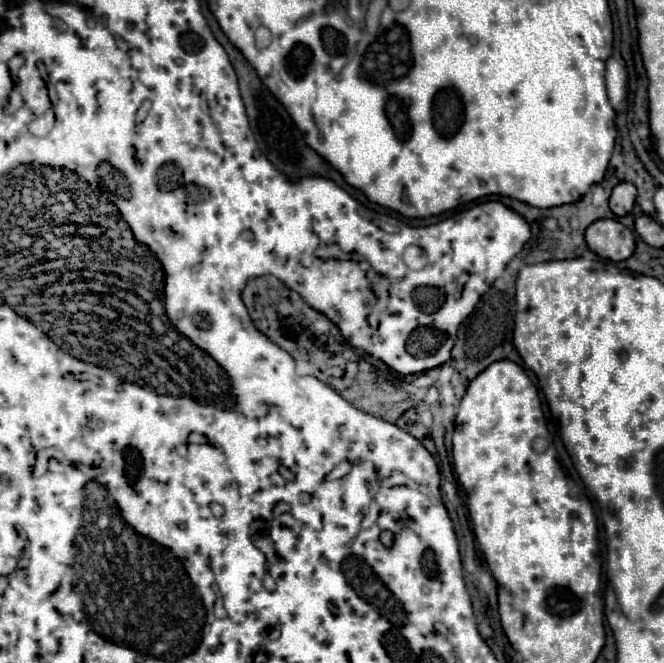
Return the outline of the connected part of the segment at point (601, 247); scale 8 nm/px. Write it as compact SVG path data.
M617 220L593 222L585 232L585 240L589 250L613 262L627 260L635 250L633 232Z

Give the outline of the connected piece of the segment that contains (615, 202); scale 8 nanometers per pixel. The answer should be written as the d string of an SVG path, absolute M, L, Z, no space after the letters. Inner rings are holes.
M621 182L613 188L613 194L611 194L611 200L609 200L609 208L613 210L615 216L625 216L633 210L633 204L635 204L635 198L637 198L637 188L629 182Z

